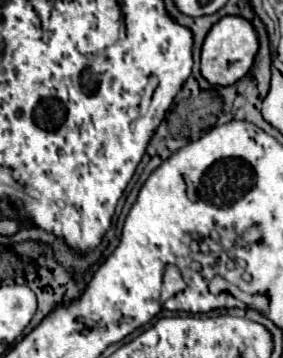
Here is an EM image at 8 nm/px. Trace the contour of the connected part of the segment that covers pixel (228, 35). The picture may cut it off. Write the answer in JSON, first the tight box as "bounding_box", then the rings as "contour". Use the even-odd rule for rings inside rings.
{"bounding_box":[202,16,260,86],"contour":[[[224,16],[212,26],[212,30],[208,32],[208,36],[204,40],[202,76],[214,86],[216,84],[218,86],[234,84],[236,80],[240,80],[242,76],[248,74],[258,48],[260,48],[260,40],[256,38],[256,28],[252,26],[250,20],[246,20],[242,16]]]}

